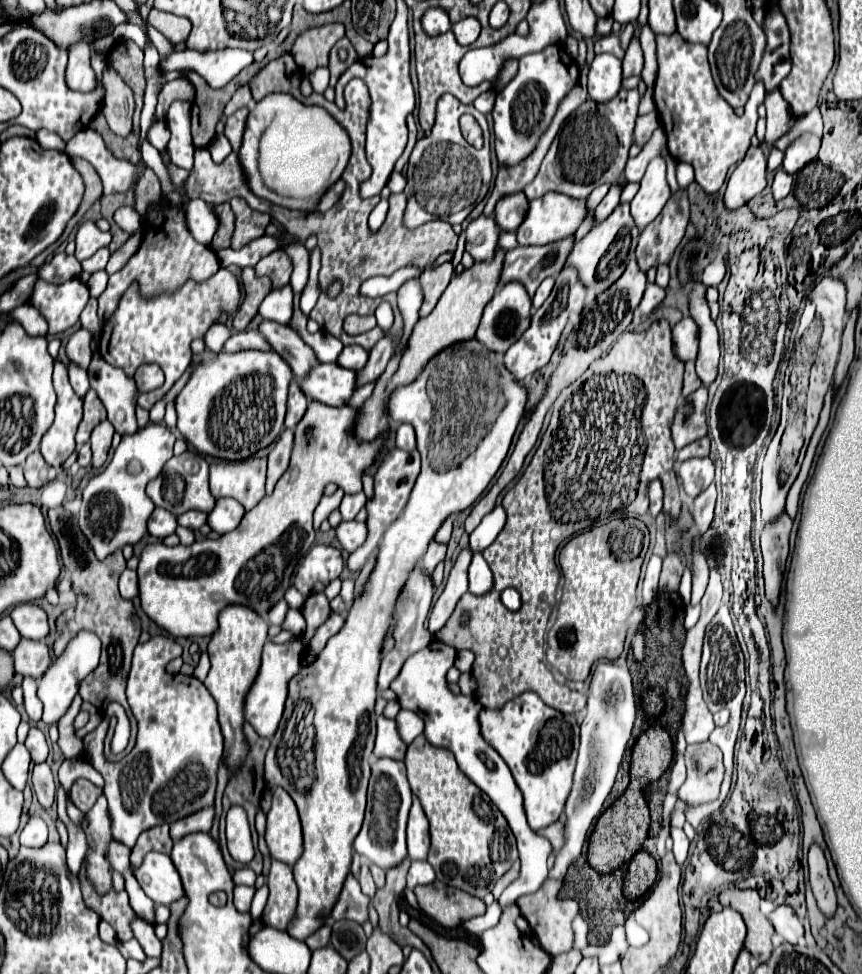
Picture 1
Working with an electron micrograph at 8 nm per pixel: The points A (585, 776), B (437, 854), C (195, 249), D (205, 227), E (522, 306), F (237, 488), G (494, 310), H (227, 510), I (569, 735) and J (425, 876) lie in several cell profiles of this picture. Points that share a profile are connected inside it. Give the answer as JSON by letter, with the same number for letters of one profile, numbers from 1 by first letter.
{"A":1,"B":2,"C":3,"D":4,"E":5,"F":6,"G":5,"H":7,"I":8,"J":9}

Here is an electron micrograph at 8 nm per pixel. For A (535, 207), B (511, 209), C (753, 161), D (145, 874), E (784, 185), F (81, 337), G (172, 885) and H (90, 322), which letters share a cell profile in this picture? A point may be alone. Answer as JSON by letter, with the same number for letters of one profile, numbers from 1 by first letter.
{"A":1,"B":2,"C":3,"D":4,"E":5,"F":6,"G":4,"H":7}

